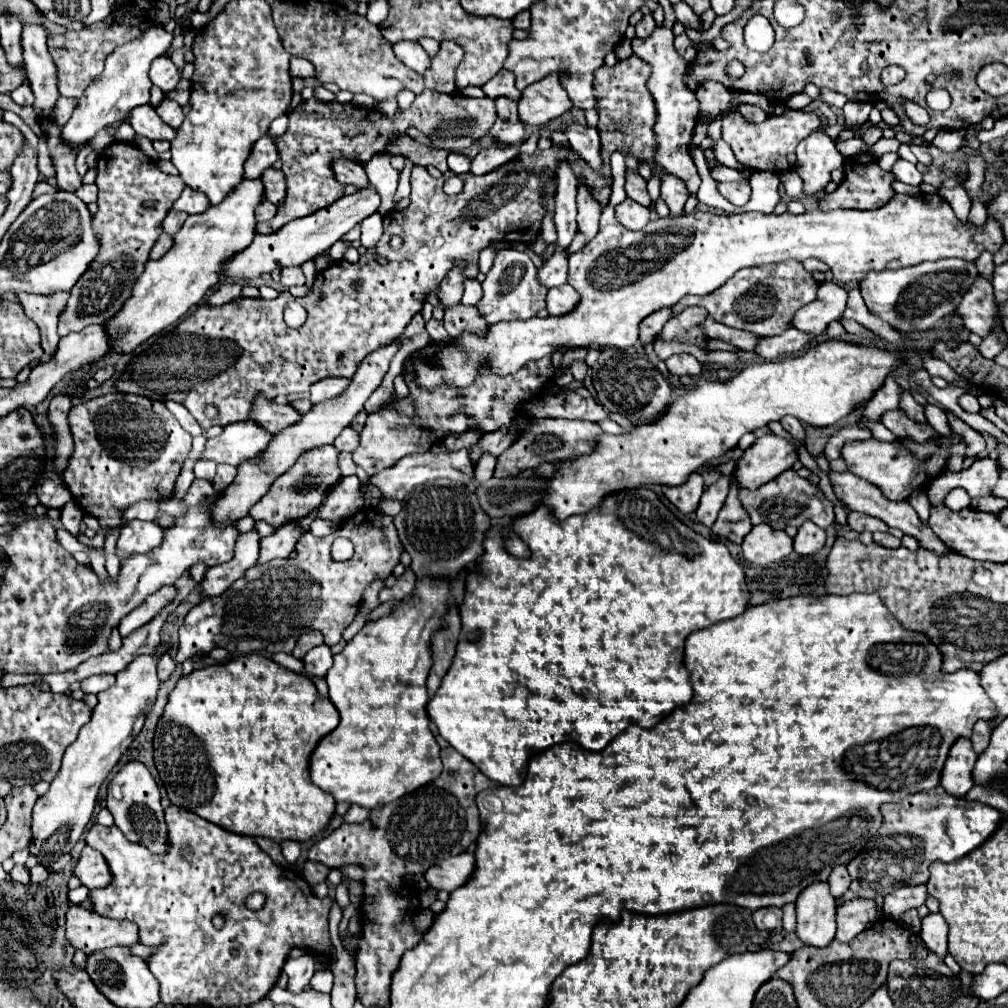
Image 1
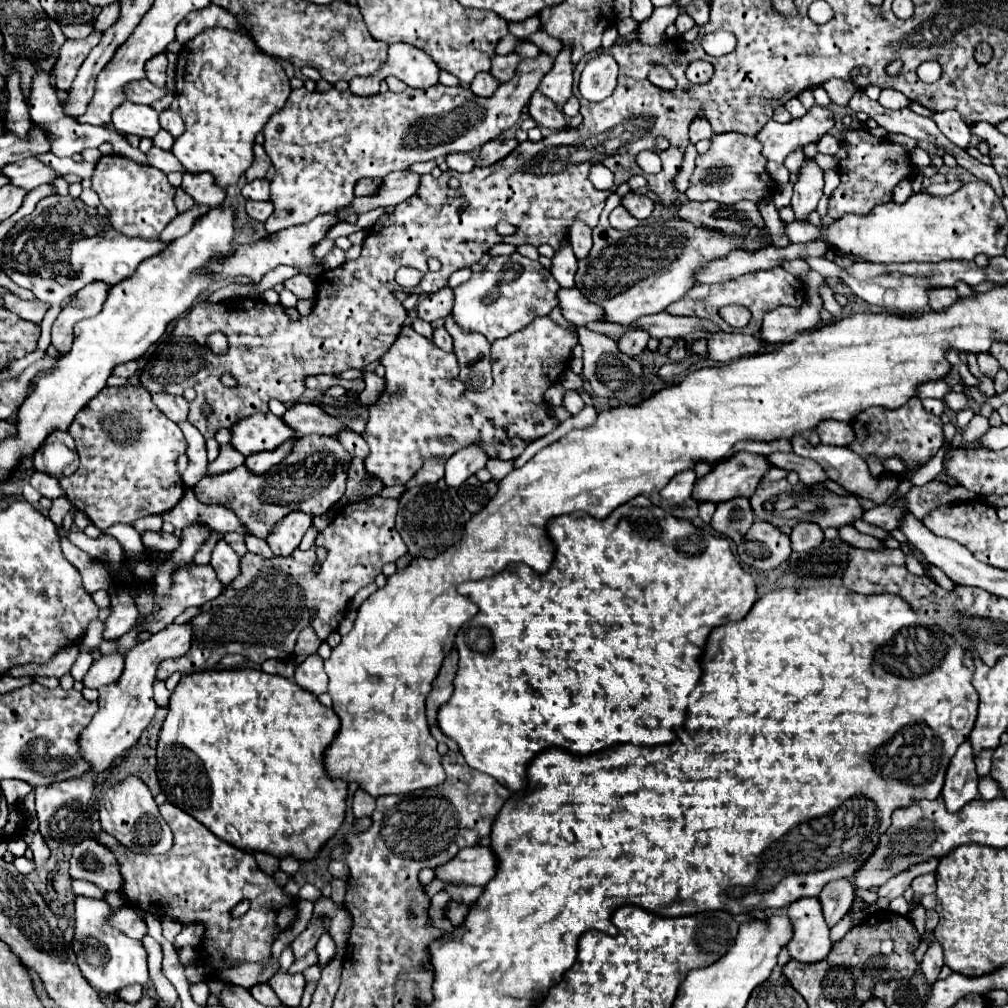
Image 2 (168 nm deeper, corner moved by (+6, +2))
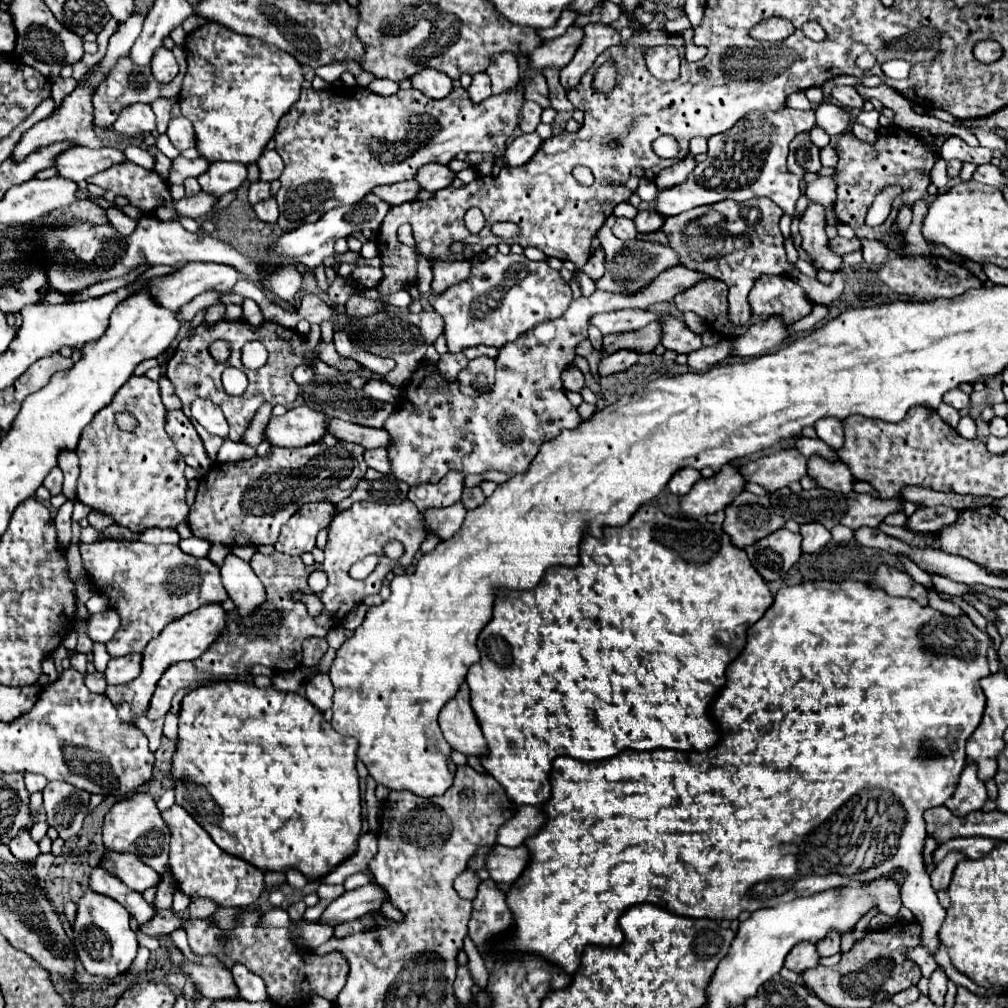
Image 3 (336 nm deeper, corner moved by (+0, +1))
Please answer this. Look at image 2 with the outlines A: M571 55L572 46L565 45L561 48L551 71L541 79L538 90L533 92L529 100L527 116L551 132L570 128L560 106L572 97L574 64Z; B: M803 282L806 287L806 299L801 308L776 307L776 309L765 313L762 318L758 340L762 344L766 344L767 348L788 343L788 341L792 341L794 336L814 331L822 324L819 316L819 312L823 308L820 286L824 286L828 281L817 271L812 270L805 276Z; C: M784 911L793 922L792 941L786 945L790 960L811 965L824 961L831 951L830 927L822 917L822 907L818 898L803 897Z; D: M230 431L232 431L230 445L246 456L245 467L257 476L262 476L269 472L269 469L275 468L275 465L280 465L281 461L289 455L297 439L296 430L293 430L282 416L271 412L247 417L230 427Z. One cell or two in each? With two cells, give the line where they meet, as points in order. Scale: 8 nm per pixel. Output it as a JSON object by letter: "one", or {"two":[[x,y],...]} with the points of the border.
{"A":{"two":[[538,90],[549,98],[559,106]]},"B":"one","C":"one","D":{"two":[[295,439],[287,440],[280,447],[249,453],[246,456]]}}

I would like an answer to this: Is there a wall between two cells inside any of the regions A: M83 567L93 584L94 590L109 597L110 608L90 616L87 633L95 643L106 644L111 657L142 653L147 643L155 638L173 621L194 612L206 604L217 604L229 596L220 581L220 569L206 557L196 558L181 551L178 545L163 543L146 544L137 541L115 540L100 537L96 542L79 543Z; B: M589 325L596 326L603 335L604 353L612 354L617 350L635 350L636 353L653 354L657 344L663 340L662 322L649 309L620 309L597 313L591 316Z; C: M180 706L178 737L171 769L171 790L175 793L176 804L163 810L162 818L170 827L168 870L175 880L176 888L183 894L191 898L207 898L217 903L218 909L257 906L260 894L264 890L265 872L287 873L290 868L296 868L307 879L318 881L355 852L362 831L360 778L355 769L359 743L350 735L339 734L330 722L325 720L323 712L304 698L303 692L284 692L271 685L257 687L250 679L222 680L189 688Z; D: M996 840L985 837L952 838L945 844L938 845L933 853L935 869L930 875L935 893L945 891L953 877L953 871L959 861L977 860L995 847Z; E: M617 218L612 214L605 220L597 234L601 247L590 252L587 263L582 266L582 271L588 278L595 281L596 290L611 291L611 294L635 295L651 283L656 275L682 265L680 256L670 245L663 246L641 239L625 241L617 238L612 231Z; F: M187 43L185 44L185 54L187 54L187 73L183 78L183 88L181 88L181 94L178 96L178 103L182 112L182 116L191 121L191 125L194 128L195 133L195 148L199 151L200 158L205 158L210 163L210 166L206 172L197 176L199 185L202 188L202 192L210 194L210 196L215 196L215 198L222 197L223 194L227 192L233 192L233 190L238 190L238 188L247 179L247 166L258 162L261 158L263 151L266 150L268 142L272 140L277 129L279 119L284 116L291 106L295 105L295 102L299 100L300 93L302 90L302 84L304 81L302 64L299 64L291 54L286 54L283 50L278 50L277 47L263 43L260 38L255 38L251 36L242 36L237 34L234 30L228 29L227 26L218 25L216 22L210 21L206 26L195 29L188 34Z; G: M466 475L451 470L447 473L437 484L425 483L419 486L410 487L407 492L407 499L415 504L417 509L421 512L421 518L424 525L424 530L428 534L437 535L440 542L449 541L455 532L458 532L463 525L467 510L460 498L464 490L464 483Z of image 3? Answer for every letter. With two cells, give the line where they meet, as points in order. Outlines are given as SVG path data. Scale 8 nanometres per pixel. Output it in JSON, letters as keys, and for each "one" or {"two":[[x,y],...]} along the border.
{"A":{"two":[[110,608],[120,617],[120,625],[106,644]]},"B":{"two":[[658,319],[654,319],[639,329],[606,333],[604,335]]},"C":{"two":[[176,804],[180,805],[222,849],[255,865],[263,873]]},"D":{"two":[[966,858],[958,851],[949,852],[935,865]]},"E":{"two":[[600,248],[604,253],[604,271],[595,281]]},"F":{"two":[[210,163],[219,160],[238,161],[246,167]]},"G":{"two":[[459,501],[454,501],[445,506],[432,506],[421,512]]}}

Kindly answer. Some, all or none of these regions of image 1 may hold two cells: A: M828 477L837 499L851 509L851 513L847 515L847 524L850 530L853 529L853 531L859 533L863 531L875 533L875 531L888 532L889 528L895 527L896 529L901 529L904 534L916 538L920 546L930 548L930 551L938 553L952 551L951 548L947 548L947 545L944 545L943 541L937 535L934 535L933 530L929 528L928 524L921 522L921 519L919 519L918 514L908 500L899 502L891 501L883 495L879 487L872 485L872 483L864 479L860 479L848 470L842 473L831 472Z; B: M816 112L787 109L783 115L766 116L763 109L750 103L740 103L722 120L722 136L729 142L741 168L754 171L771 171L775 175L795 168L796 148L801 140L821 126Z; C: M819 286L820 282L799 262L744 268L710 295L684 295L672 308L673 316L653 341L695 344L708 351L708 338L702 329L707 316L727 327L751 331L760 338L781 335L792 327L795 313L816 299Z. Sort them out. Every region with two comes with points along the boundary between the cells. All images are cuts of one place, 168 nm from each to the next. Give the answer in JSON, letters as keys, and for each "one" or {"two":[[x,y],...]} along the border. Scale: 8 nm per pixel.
{"A":{"two":[[851,512],[855,511],[875,516],[880,518],[889,527]]},"B":{"two":[[734,109],[752,122],[761,122],[765,115]]},"C":{"two":[[708,315],[701,306],[689,305],[673,316]]}}

